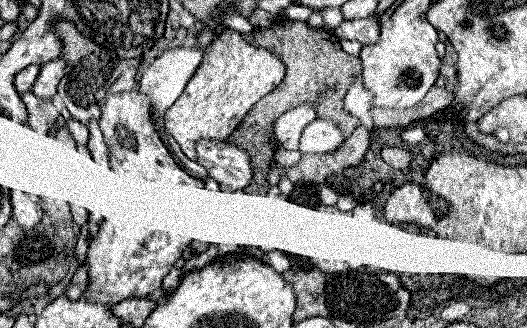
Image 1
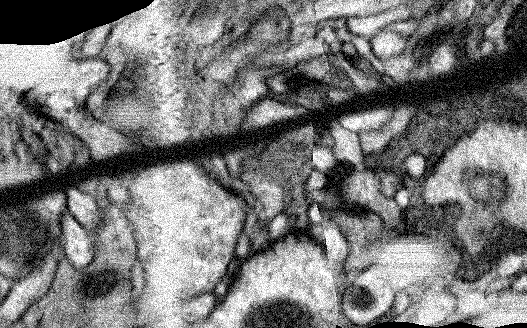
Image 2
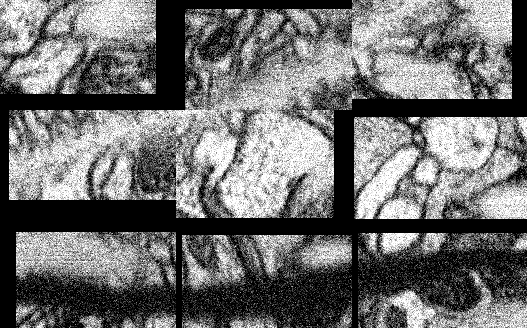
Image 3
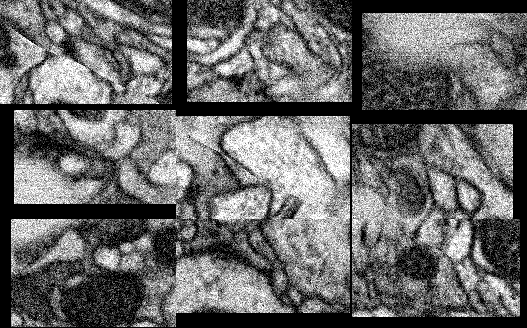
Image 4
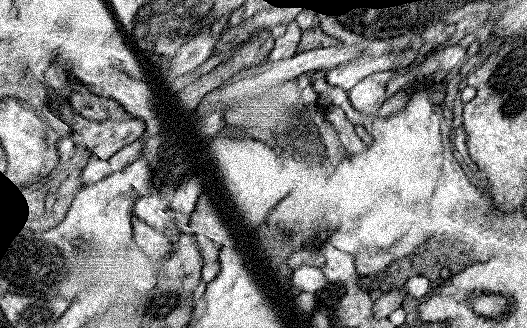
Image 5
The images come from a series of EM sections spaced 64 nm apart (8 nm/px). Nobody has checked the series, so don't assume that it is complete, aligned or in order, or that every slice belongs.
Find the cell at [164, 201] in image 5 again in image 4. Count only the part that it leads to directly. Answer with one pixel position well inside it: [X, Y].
[409, 223]

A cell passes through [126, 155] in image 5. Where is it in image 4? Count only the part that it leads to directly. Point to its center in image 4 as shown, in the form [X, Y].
[469, 199]

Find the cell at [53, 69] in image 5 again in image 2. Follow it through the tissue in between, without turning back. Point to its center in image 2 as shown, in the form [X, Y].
[36, 124]

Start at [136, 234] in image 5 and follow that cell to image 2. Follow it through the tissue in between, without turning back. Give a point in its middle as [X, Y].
[84, 207]

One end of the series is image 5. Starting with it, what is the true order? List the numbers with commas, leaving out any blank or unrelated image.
5, 2, 3, 1, 4

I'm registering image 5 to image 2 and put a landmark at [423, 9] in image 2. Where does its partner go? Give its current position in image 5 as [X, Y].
[406, 60]

